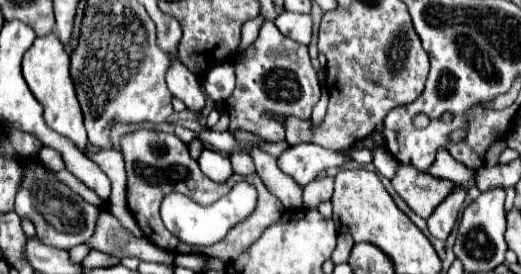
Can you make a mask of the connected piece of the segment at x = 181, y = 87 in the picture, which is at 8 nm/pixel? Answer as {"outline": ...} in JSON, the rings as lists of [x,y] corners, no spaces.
{"outline":[[[175,61],[167,71],[167,87],[177,99],[185,103],[187,109],[201,111],[205,107],[205,95],[201,91],[199,79],[179,61]]]}

